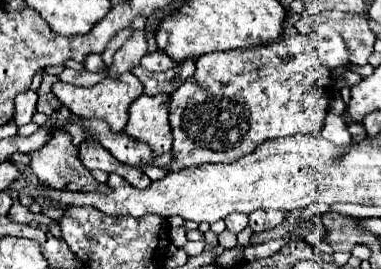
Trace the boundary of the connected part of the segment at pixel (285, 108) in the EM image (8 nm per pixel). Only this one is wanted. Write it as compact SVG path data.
M317 26L311 34L287 34L261 48L211 52L197 60L197 70L169 102L169 122L173 132L173 164L165 170L197 168L209 162L233 162L255 150L265 140L285 138L293 134L319 136L329 108L331 72L339 64L347 64L347 48L342 37L331 26Z

